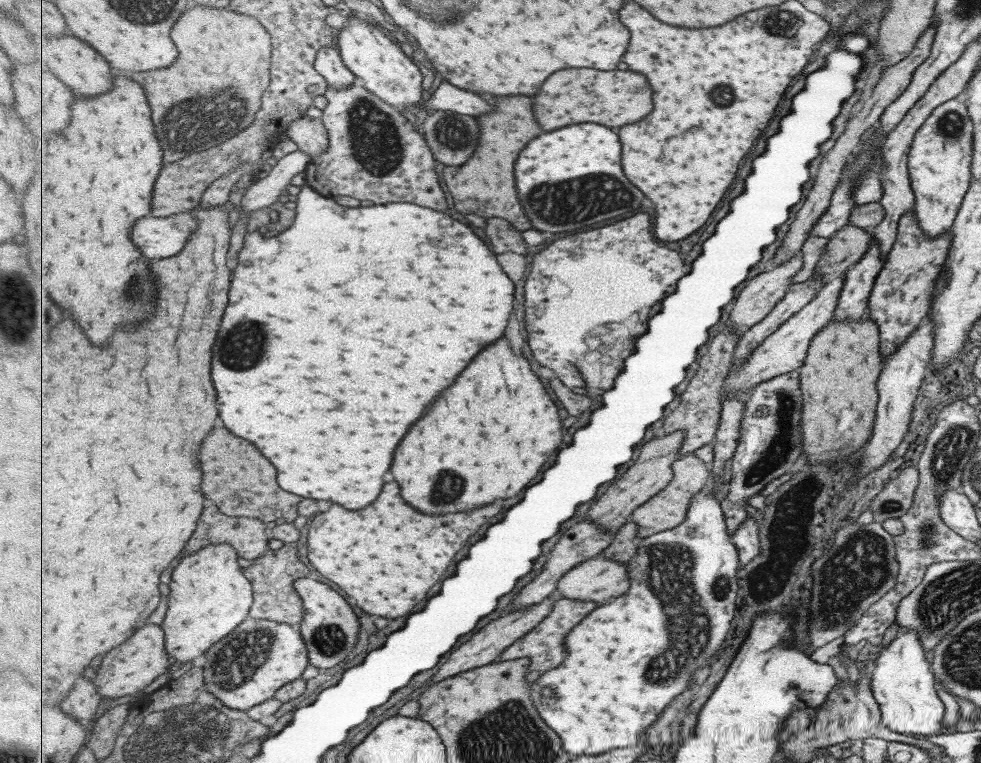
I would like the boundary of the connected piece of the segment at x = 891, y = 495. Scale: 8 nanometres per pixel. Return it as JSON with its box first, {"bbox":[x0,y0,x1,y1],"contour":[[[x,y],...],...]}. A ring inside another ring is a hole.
{"bbox":[867,467,918,523],"contour":[[[908,467],[887,484],[883,484],[883,488],[867,506],[872,512],[872,521],[880,523],[888,518],[903,516],[911,506],[917,482],[918,471],[915,467]]]}

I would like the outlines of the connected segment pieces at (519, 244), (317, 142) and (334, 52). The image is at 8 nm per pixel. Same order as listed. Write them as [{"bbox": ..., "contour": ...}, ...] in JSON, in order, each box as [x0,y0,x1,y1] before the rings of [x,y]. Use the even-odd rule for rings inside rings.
[{"bbox":[486,217,529,252],"contour":[[[490,217],[486,220],[487,236],[491,238],[491,244],[495,248],[495,252],[511,252],[517,248],[517,252],[529,252],[527,242],[523,240],[523,234],[513,223],[501,217]],[[525,242],[525,243],[524,243]]]},{"bbox":[287,117,330,158],"contour":[[[299,117],[287,132],[288,137],[312,158],[317,158],[329,150],[330,133],[322,119]]]},{"bbox":[315,46,359,90],"contour":[[[336,46],[323,47],[319,51],[315,68],[326,77],[329,86],[337,90],[351,88],[359,81],[356,74],[353,74],[343,62],[340,49]]]}]

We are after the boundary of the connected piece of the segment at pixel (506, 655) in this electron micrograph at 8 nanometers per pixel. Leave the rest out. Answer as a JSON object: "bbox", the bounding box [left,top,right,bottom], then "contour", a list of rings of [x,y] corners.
{"bbox":[499,598,600,673],"contour":[[[571,598],[557,600],[553,612],[543,622],[540,622],[537,628],[533,628],[523,638],[520,638],[509,648],[506,648],[505,652],[499,657],[499,660],[515,660],[521,657],[531,657],[530,670],[537,670],[541,673],[561,666],[567,660],[567,656],[569,656],[569,649],[565,647],[567,635],[599,606],[600,604],[597,602],[586,602],[585,600],[572,600]]]}

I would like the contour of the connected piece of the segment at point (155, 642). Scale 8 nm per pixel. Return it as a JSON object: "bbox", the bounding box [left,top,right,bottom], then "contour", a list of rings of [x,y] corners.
{"bbox":[95,624,171,699],"contour":[[[151,624],[151,626],[141,628],[135,636],[131,636],[131,640],[127,640],[127,644],[123,644],[121,648],[115,648],[115,652],[111,650],[97,672],[97,678],[95,678],[97,690],[103,696],[109,696],[112,699],[123,698],[123,696],[134,697],[137,692],[141,692],[143,688],[153,684],[161,674],[167,672],[169,664],[171,664],[165,634],[166,629]]]}

